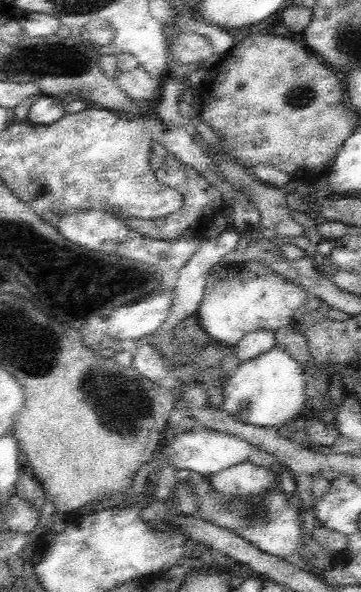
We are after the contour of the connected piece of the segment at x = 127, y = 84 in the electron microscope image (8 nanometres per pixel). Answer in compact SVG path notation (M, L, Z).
M138 66L131 72L116 72L113 82L133 100L155 100L161 92L162 78Z

